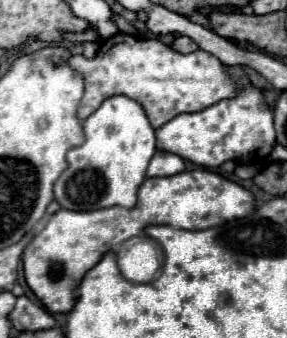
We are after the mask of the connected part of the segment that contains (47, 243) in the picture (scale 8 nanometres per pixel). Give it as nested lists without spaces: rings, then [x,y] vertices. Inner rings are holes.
[[[194,168],[166,178],[146,178],[138,190],[134,208],[110,206],[92,212],[58,210],[46,226],[30,240],[22,254],[24,276],[30,290],[52,314],[68,314],[74,308],[74,290],[82,276],[94,268],[108,252],[118,252],[118,246],[142,234],[150,224],[166,224],[184,230],[214,228],[224,222],[248,216],[256,210],[256,200],[250,190],[218,176],[216,172]]]

